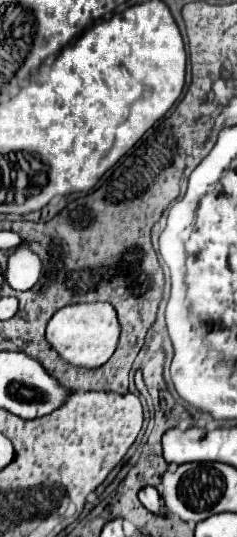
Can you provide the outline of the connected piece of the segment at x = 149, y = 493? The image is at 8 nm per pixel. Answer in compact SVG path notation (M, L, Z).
M145 487L139 491L139 499L143 503L143 507L147 507L151 513L159 515L161 513L161 495L155 487Z

